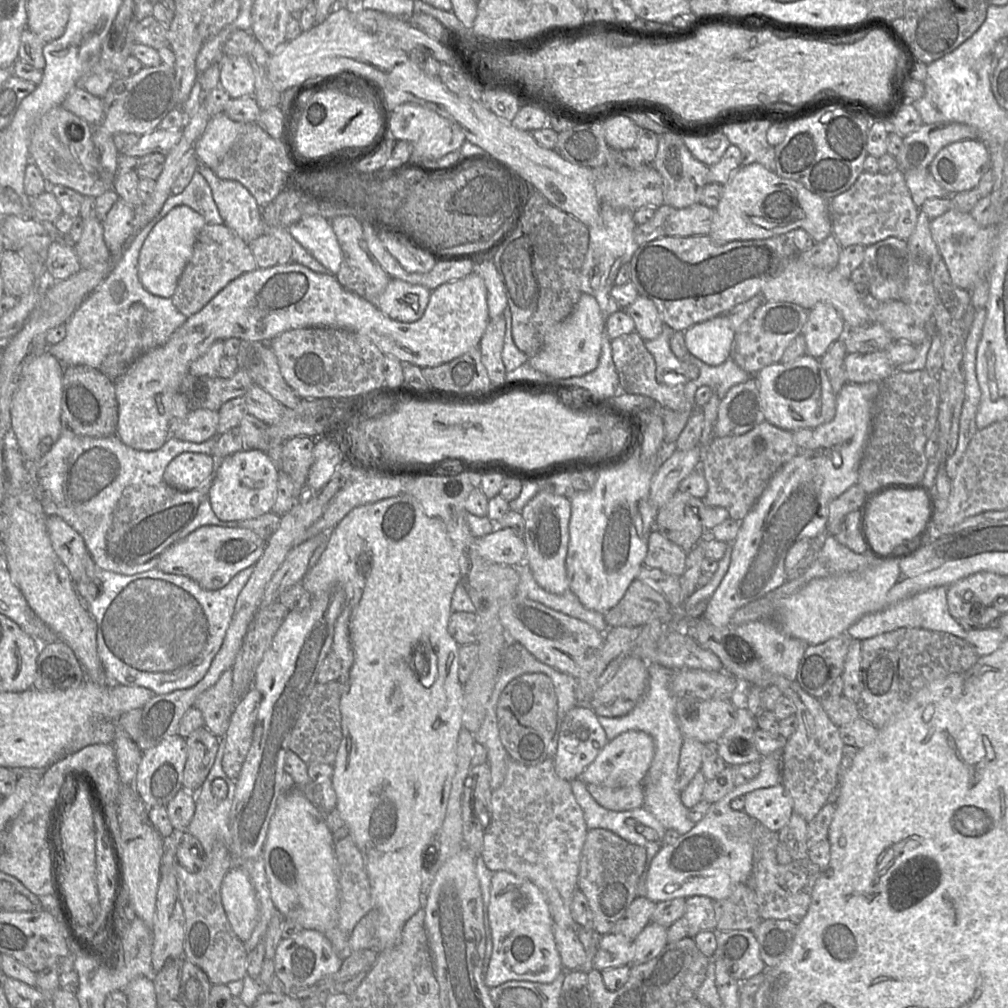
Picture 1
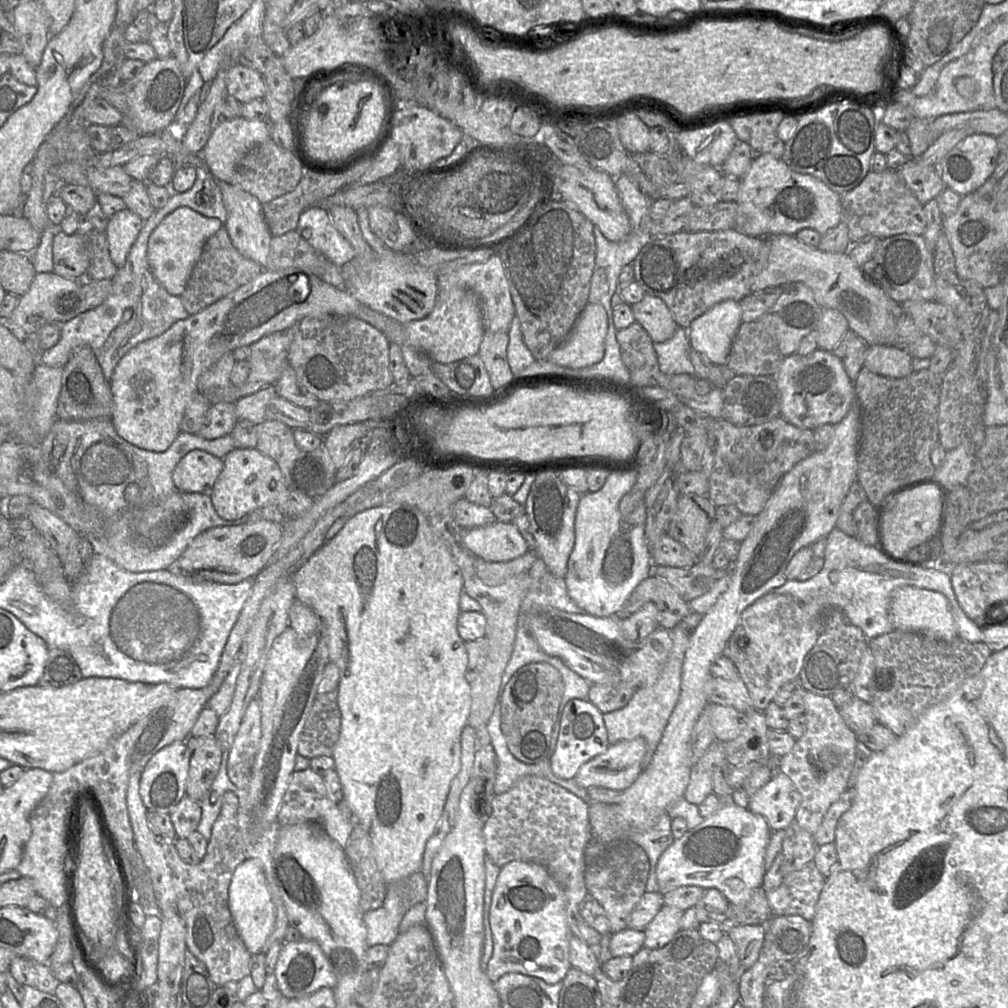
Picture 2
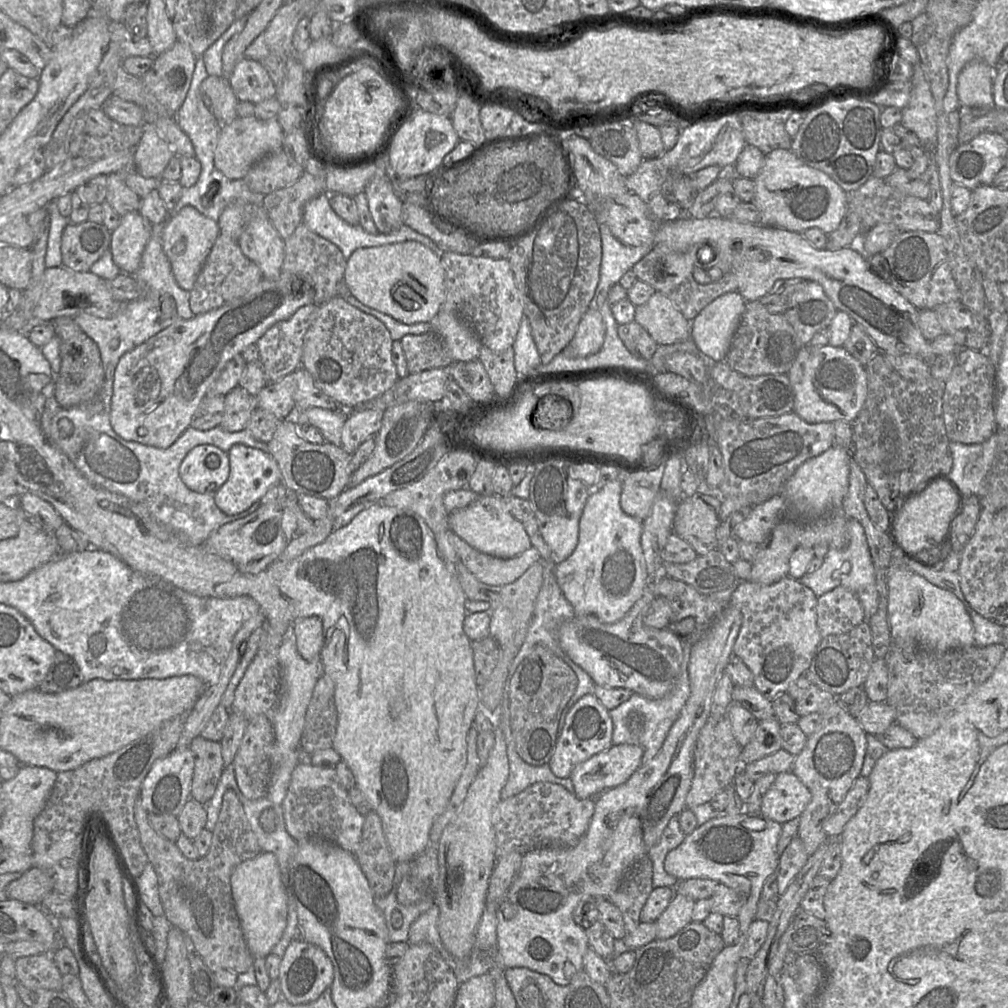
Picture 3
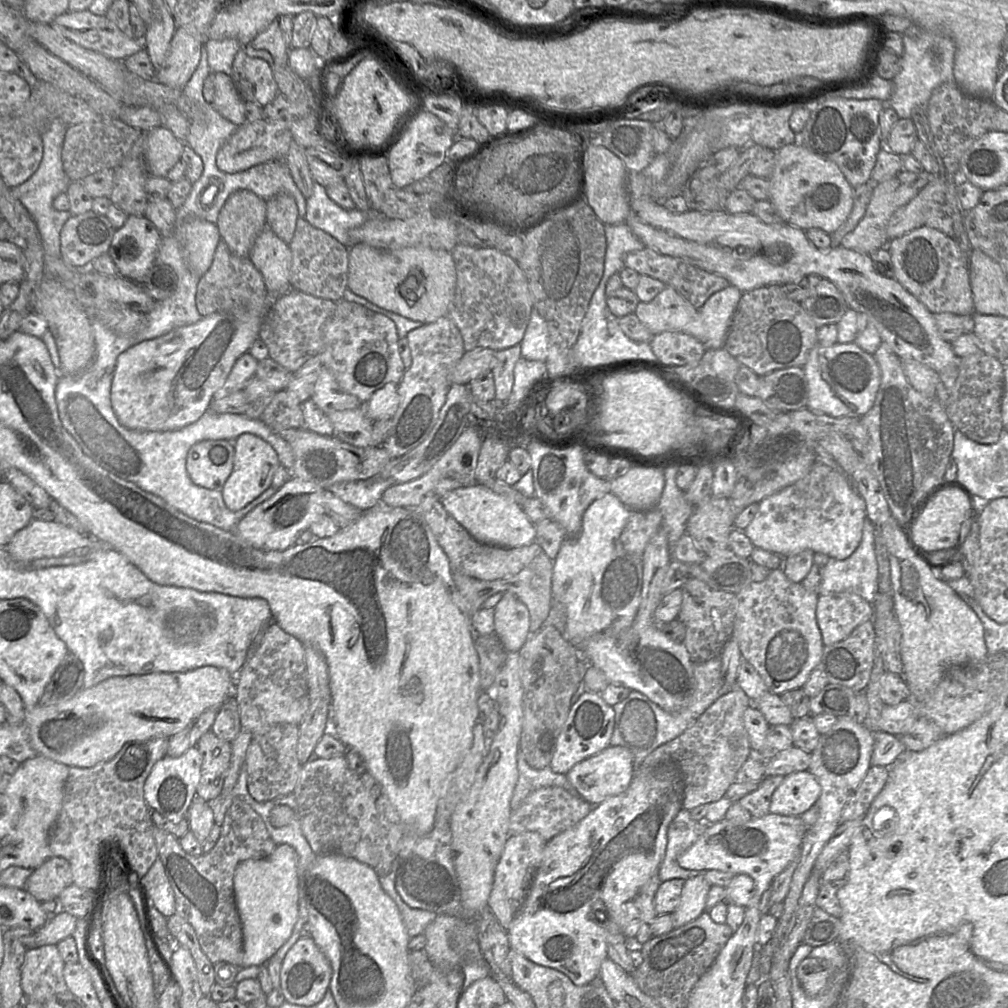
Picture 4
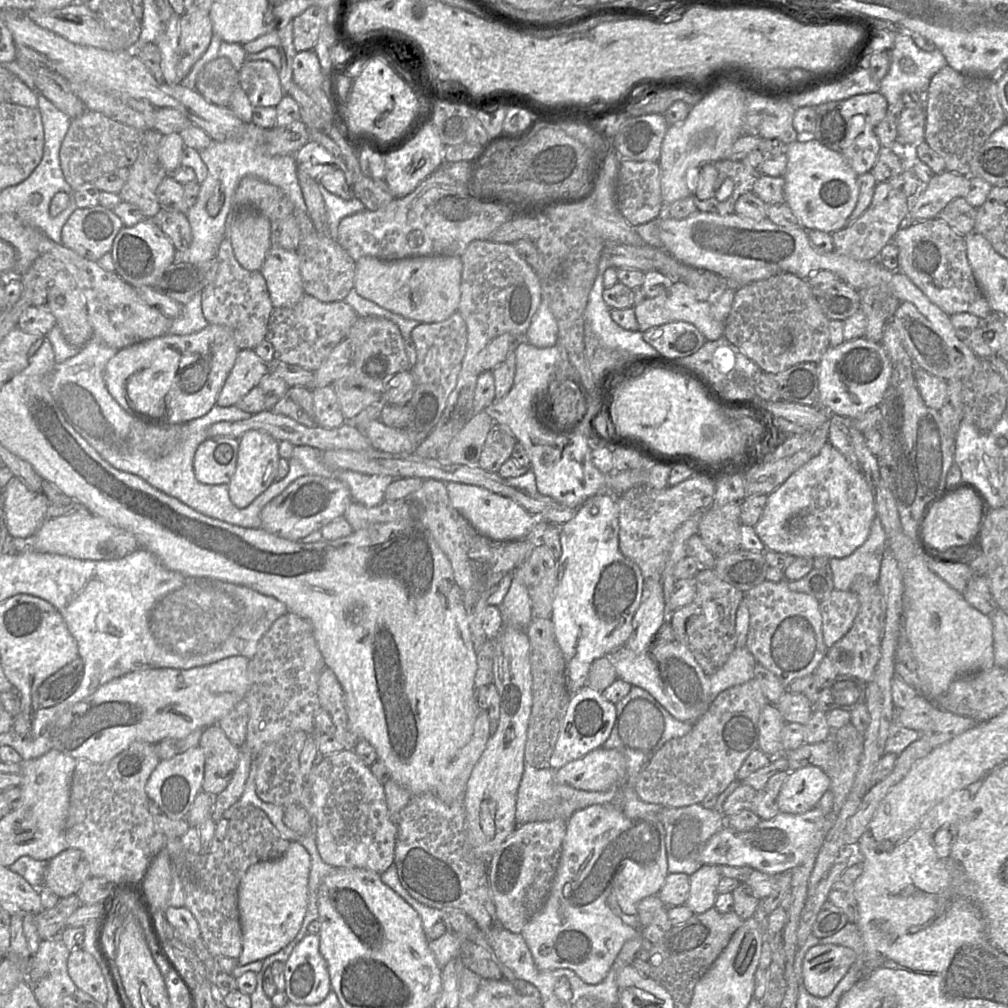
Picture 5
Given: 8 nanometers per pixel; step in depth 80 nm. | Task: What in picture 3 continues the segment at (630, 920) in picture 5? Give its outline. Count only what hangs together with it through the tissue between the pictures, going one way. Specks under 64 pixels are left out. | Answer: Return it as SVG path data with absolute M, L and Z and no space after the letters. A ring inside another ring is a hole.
M729 603L727 606L724 607L724 609L712 622L709 628L704 632L704 634L693 643L690 649L690 657L688 663L690 695L685 705L681 709L677 720L670 728L661 749L648 764L644 766L640 766L638 770L631 776L631 778L626 783L616 788L606 790L598 795L598 797L594 800L594 813L590 820L589 827L585 835L580 840L580 842L575 847L572 848L561 849L561 848L545 847L545 848L535 849L524 854L521 862L520 870L497 911L497 926L496 926L497 949L495 954L496 966L500 966L504 970L514 968L514 967L527 968L529 970L549 976L556 984L562 986L568 985L577 972L584 970L583 956L587 948L589 947L589 943L588 943L587 935L585 934L584 930L574 921L573 913L576 907L578 906L578 904L584 898L591 898L591 897L608 898L608 896L618 888L622 878L624 877L628 869L641 857L648 855L649 850L660 840L661 835L664 829L666 828L666 826L668 825L669 821L673 817L678 816L684 810L684 808L686 808L686 796L690 790L691 782L694 775L694 768L693 768L694 747L700 730L709 720L710 709L713 701L713 695L716 690L716 685L720 676L724 672L728 661L732 657L733 646L740 629L740 625L741 625L741 612L739 608L737 608L734 604Z

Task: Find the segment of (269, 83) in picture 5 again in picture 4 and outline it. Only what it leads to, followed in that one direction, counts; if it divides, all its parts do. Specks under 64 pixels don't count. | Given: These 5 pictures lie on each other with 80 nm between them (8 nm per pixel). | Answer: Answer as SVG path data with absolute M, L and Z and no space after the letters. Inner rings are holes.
M243 49L235 56L231 78L246 102L264 106L279 93L270 65L261 58L248 56Z

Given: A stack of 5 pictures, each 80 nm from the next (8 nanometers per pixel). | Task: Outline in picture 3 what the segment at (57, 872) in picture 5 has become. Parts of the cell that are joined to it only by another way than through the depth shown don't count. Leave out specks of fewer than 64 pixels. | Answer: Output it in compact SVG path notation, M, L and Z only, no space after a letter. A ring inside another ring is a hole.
M32 867L10 882L6 888L9 899L38 905L45 895L53 891L53 878L44 869Z

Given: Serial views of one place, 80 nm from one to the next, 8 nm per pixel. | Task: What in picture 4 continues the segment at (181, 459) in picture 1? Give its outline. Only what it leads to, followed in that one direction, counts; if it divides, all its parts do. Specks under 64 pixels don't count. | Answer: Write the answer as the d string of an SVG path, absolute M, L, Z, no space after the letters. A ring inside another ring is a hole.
M205 440L192 446L186 470L192 482L210 490L221 490L233 470L234 442Z

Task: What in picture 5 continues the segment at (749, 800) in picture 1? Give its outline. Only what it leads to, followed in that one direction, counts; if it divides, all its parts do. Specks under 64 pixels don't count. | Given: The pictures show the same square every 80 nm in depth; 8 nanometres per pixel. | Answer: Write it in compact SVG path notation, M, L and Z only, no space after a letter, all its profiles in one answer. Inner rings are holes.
M806 766L791 771L777 797L779 810L795 815L806 813L815 808L829 789L830 779L818 766Z

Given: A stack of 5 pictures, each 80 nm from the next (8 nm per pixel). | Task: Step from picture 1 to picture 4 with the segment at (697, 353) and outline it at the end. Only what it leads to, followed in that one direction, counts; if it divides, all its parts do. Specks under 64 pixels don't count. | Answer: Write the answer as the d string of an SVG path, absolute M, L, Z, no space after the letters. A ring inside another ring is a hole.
M728 286L714 293L699 309L707 332L705 349L719 349L724 346L727 333L742 292L735 286Z

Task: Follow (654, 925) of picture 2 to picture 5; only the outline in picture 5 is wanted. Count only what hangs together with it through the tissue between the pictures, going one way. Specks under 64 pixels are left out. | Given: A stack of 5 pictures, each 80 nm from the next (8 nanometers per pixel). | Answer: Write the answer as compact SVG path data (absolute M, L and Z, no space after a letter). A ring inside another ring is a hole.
M702 865L690 876L690 892L684 904L694 914L704 913L714 907L721 879L720 866Z

